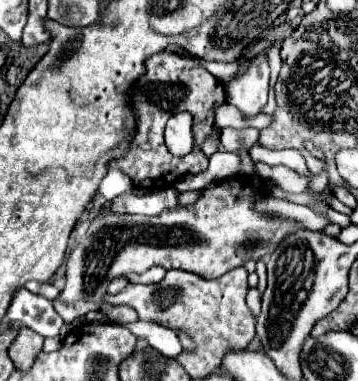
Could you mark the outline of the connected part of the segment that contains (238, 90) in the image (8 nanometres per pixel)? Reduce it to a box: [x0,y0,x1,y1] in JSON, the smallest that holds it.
[225,52,269,116]

